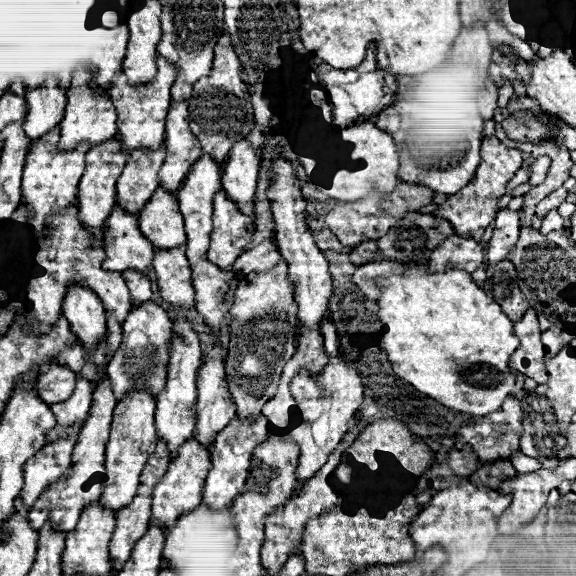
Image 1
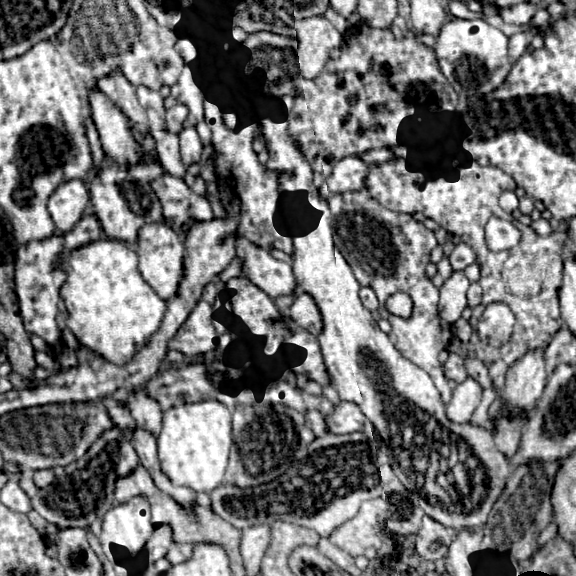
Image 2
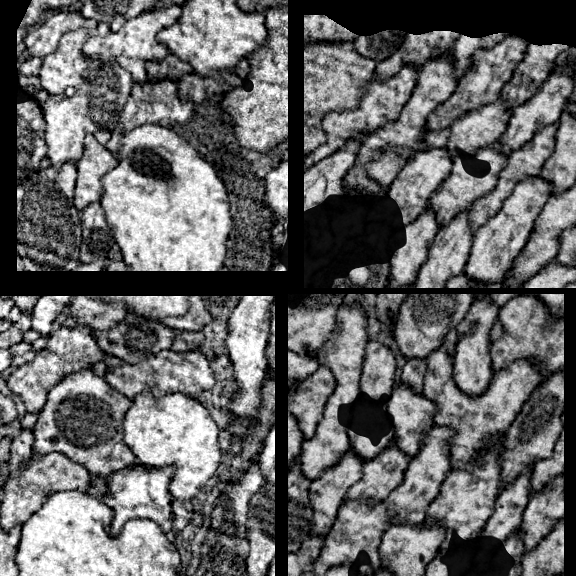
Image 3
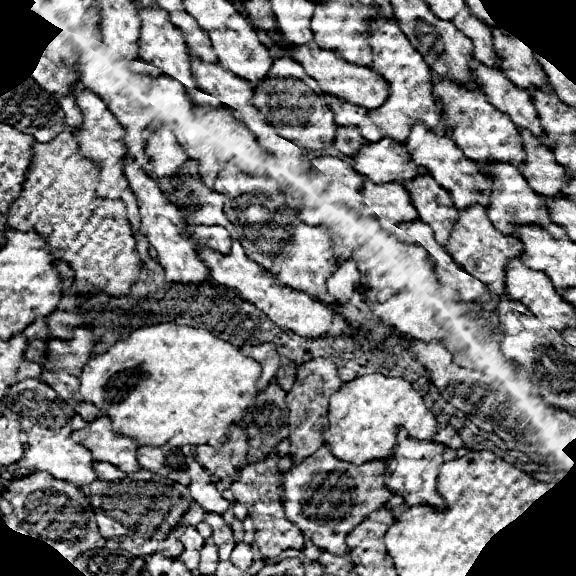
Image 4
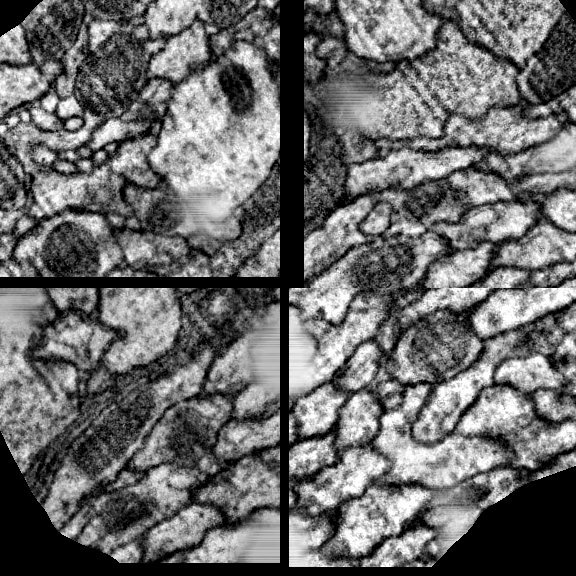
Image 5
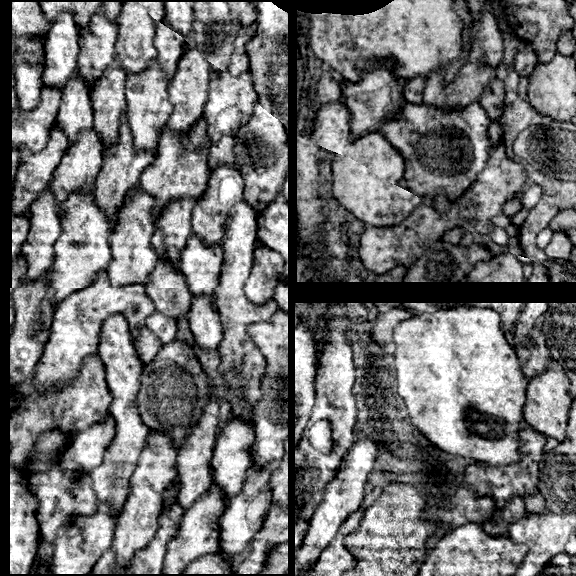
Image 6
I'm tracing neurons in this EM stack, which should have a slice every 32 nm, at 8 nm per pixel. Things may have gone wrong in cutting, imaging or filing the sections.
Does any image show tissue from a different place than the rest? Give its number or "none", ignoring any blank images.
2

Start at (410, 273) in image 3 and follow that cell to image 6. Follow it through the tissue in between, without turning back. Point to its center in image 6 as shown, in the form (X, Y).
(232, 458)

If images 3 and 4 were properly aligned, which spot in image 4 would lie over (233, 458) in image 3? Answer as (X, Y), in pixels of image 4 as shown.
(409, 368)

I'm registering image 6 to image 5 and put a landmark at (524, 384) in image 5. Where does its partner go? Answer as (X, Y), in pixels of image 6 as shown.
(87, 433)

